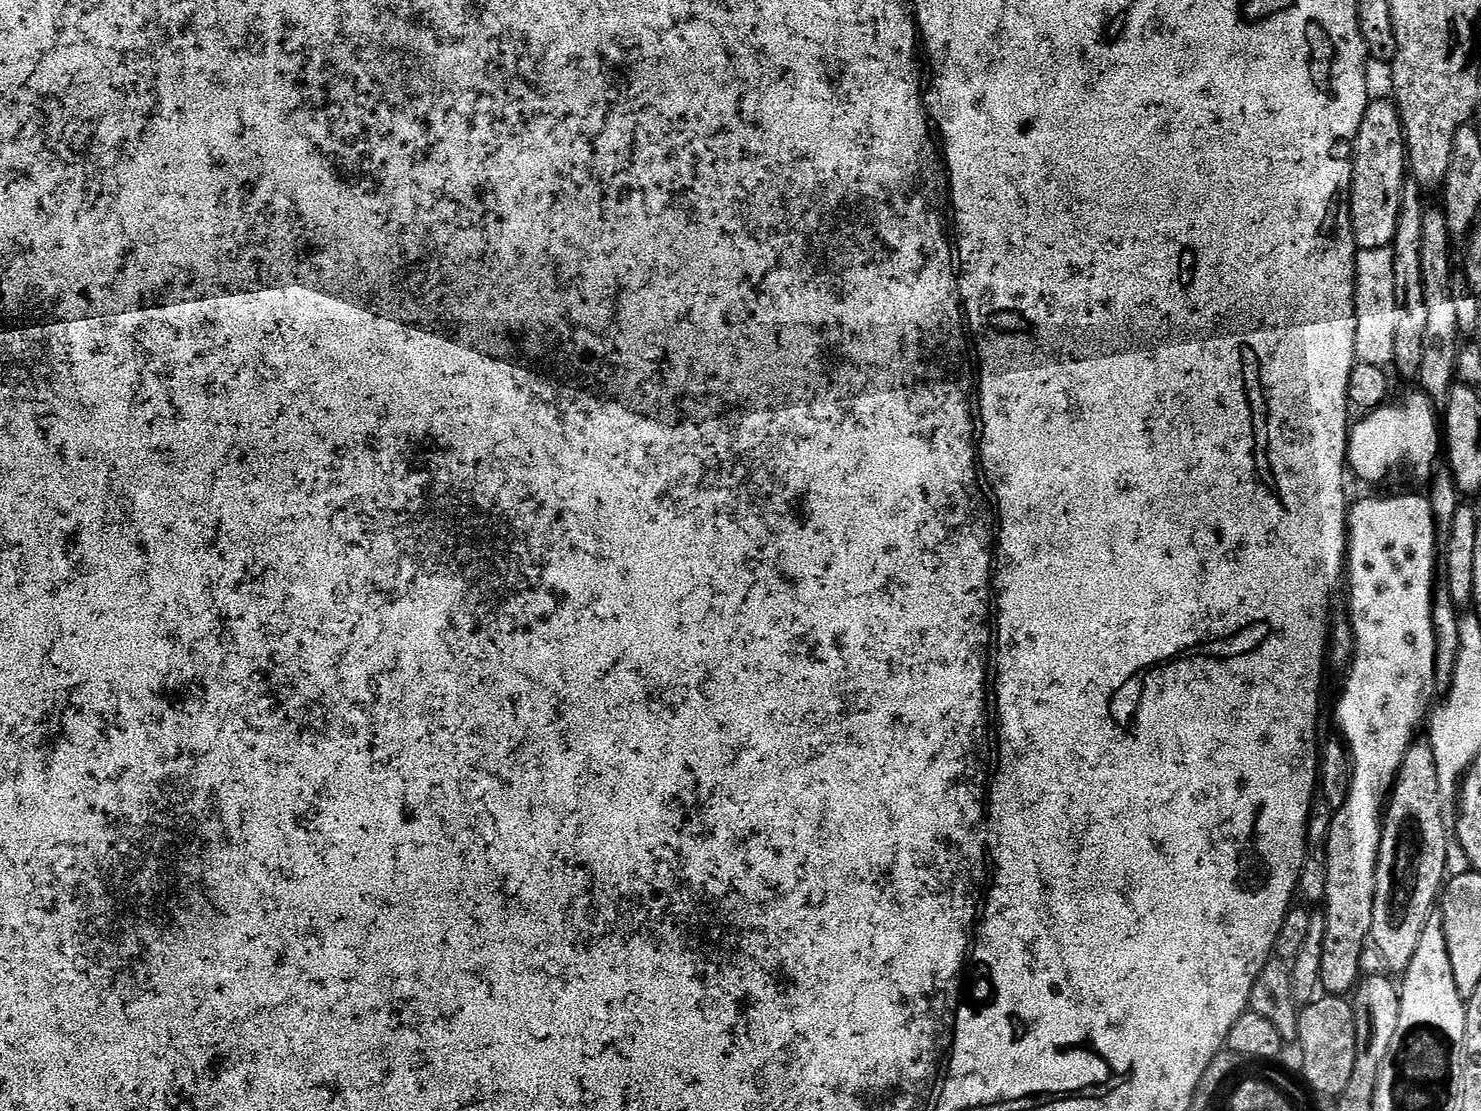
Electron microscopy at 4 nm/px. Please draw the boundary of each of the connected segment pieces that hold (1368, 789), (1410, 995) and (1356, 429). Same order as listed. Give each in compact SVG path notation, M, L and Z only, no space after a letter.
M1368 496L1356 505L1349 507L1346 512L1346 577L1348 576L1348 620L1352 623L1352 661L1348 664L1348 673L1344 676L1344 685L1336 696L1336 728L1339 739L1347 749L1350 765L1350 779L1347 782L1347 792L1343 802L1335 809L1332 825L1329 828L1327 841L1327 864L1324 868L1325 882L1322 887L1324 900L1328 903L1328 912L1324 916L1326 932L1322 946L1322 962L1320 984L1332 994L1348 994L1357 987L1361 979L1360 959L1364 956L1364 943L1369 943L1369 932L1372 929L1372 909L1375 901L1376 860L1382 847L1381 827L1382 813L1385 811L1386 801L1392 791L1399 767L1406 758L1407 750L1417 739L1416 731L1426 720L1424 703L1428 700L1428 687L1437 683L1436 679L1436 627L1432 621L1432 598L1436 580L1436 566L1438 570L1438 556L1436 560L1436 532L1438 525L1436 515L1432 509L1432 501L1424 496L1388 496L1383 500L1380 496Z
M1439 915L1429 916L1425 928L1418 938L1413 960L1401 975L1398 991L1399 1006L1404 1008L1404 1028L1408 1024L1440 1024L1444 1032L1460 1032L1460 1039L1465 1040L1465 999L1461 996L1454 982L1450 956L1447 954L1447 942L1444 926Z
M1415 390L1416 392L1412 392L1409 394L1405 400L1400 400L1397 404L1393 404L1393 402L1387 402L1381 405L1378 408L1369 411L1367 414L1361 415L1361 420L1351 425L1350 431L1348 433L1348 459L1346 461L1347 467L1350 469L1351 475L1352 472L1354 475L1357 476L1360 480L1365 480L1368 484L1380 484L1383 482L1384 479L1387 478L1391 472L1396 472L1399 468L1409 468L1410 471L1413 472L1414 475L1417 476L1418 479L1427 481L1429 477L1433 475L1434 469L1437 467L1436 459L1441 459L1442 456L1442 428L1441 425L1438 423L1438 412L1436 412L1432 407L1434 407L1433 401L1430 399L1427 392L1423 390Z

